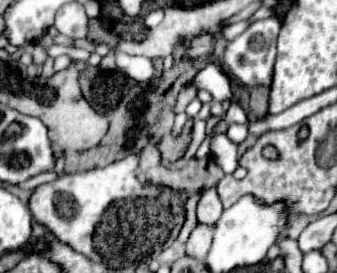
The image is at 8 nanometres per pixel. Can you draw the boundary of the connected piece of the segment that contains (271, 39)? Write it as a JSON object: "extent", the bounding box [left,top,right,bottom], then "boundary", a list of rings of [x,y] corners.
{"extent":[224,16,280,86],"boundary":[[[270,16],[264,20],[252,22],[240,36],[236,36],[232,42],[228,42],[224,52],[224,62],[228,70],[244,84],[244,86],[258,86],[258,84],[270,84],[272,80],[272,66],[276,58],[276,36],[280,30],[280,22]]]}

